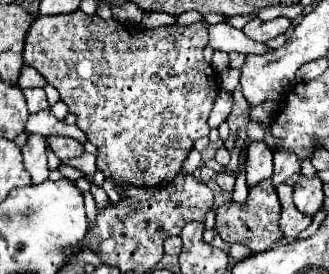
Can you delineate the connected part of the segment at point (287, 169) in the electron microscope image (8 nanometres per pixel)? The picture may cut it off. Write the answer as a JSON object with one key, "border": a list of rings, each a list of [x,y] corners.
{"border":[[[277,152],[273,158],[275,158],[273,160],[275,162],[275,172],[273,172],[271,180],[273,180],[275,186],[283,184],[287,178],[291,178],[293,174],[297,174],[301,170],[297,156],[291,154],[291,152]]]}

